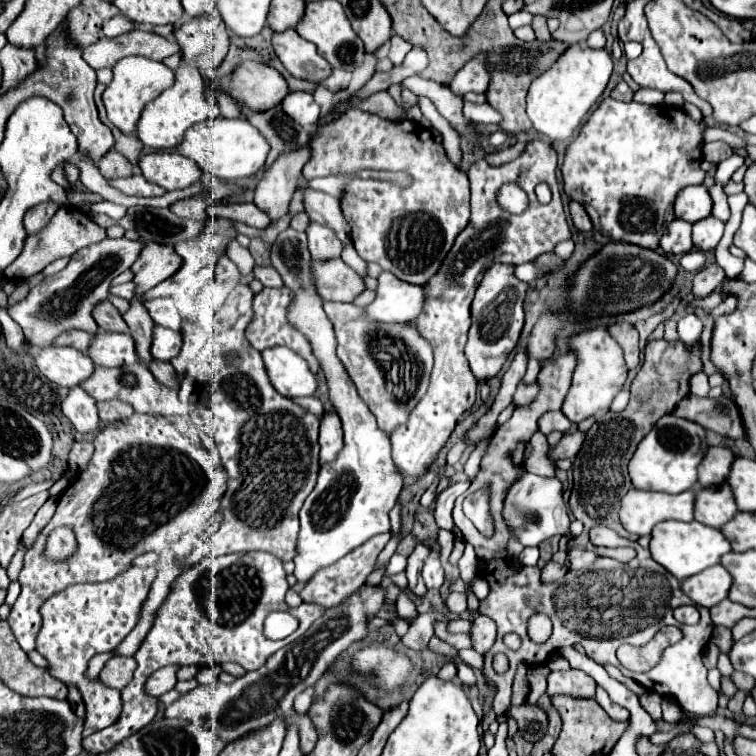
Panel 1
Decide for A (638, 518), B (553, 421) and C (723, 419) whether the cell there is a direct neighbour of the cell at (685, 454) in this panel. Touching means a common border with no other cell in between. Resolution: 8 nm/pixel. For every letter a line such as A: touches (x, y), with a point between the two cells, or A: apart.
A: touches (662, 491)
B: apart
C: touches (689, 419)

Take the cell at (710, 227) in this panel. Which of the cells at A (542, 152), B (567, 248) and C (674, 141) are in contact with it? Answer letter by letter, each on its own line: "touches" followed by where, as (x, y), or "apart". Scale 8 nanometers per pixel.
A: apart
B: apart
C: apart

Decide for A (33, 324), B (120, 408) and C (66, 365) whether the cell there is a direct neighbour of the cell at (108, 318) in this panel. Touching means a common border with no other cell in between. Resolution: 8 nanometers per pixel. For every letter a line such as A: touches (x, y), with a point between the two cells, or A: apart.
A: touches (92, 311)
B: apart
C: apart

